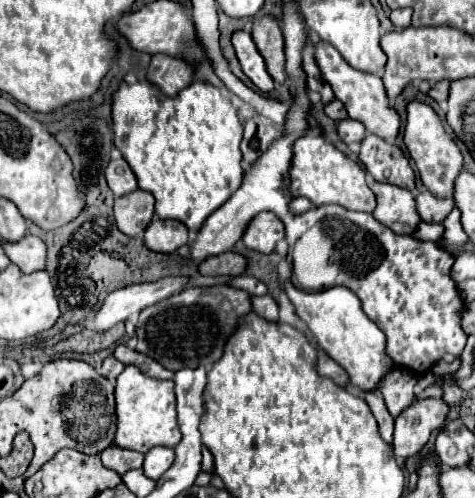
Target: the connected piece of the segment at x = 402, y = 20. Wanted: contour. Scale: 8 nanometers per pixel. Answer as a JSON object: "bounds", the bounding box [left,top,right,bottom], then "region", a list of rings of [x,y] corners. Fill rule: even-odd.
{"bounds":[391,8,411,28],"region":[[[399,8],[399,10],[393,10],[391,12],[391,22],[397,26],[397,28],[407,28],[411,26],[411,8]]]}

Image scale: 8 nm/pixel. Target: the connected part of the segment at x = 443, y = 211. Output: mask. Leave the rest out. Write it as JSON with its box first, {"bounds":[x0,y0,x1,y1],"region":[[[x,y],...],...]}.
{"bounds":[415,192,455,224],"region":[[[421,192],[415,196],[417,202],[417,214],[421,216],[423,222],[433,222],[433,224],[441,224],[445,220],[445,216],[453,210],[455,202],[451,196],[447,198],[437,198],[431,192]]]}

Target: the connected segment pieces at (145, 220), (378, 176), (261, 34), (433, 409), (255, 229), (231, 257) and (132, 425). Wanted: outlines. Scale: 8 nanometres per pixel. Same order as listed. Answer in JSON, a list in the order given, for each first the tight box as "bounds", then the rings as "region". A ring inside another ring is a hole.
[{"bounds":[115,190,155,236],"region":[[[135,190],[127,196],[121,196],[115,200],[115,220],[123,234],[127,236],[139,236],[145,232],[149,222],[153,220],[155,198],[151,192]]]},{"bounds":[359,136,415,190],"region":[[[367,136],[361,142],[359,160],[377,182],[387,182],[399,188],[415,190],[415,172],[397,146],[387,144],[377,136]]]},{"bounds":[253,16,285,84],"region":[[[257,16],[253,20],[253,42],[267,62],[267,70],[275,82],[283,84],[285,76],[285,52],[283,52],[283,34],[279,20],[275,16]]]},{"bounds":[393,398,449,458],"region":[[[427,398],[415,400],[395,420],[393,454],[395,458],[409,458],[421,452],[433,430],[437,430],[449,414],[449,406],[443,400]]]},{"bounds":[243,212,285,254],"region":[[[259,212],[243,232],[243,244],[249,250],[263,254],[273,252],[275,244],[285,238],[285,226],[273,212]]]},{"bounds":[199,252,247,276],"region":[[[225,252],[221,256],[211,256],[199,264],[203,276],[241,276],[247,268],[245,256],[237,252]]]},{"bounds":[115,366,181,452],"region":[[[125,366],[117,378],[115,386],[117,402],[117,436],[115,444],[129,450],[147,452],[153,446],[177,446],[181,440],[177,412],[175,412],[175,392],[173,380],[155,380],[145,376],[137,366]]]}]

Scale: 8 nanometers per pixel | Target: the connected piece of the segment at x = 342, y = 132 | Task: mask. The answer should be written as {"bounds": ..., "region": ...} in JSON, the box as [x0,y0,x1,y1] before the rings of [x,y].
{"bounds":[337,118,365,144],"region":[[[351,118],[341,120],[339,126],[337,126],[337,132],[339,132],[339,136],[341,136],[341,140],[345,144],[359,144],[363,140],[363,136],[365,136],[363,124],[361,122],[355,122]]]}

